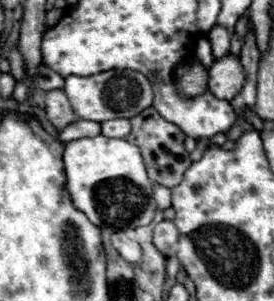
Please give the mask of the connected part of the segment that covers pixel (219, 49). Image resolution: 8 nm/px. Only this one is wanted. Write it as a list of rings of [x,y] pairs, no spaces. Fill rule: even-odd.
[[[215,26],[209,34],[207,34],[207,38],[209,38],[209,42],[211,42],[211,50],[213,50],[213,58],[221,58],[221,56],[225,56],[227,52],[229,52],[229,32],[225,30],[225,28],[221,28],[221,26]]]

